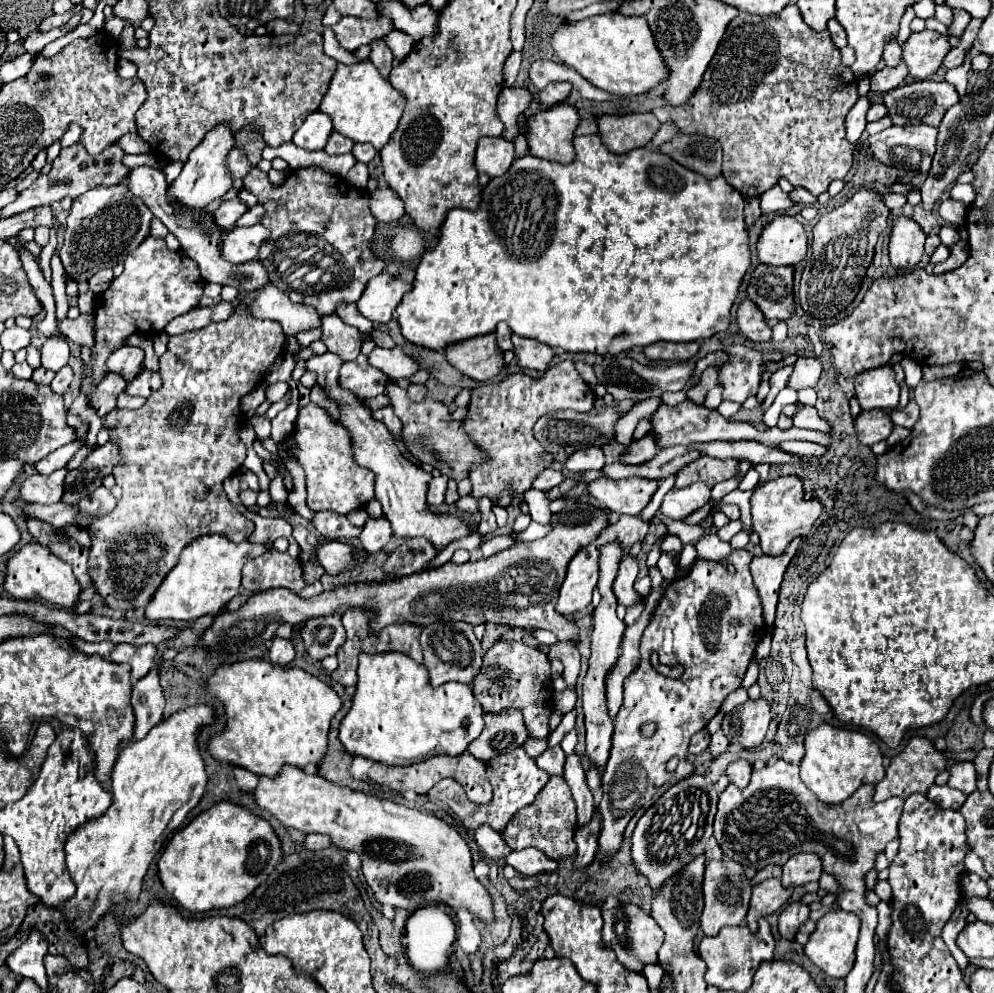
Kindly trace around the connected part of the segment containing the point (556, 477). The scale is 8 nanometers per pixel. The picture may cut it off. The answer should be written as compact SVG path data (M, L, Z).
M545 469L535 481L533 481L533 487L539 489L539 491L551 491L553 487L561 485L565 481L563 473L561 471L555 471L555 469Z

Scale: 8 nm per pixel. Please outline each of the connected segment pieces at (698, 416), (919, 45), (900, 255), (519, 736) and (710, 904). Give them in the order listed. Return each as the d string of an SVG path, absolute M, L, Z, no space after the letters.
M685 399L677 407L661 405L651 419L653 419L651 431L655 433L655 441L657 441L659 447L673 447L673 445L687 445L687 443L705 443L705 441L715 441L715 439L723 439L723 441L755 440L772 447L778 446L780 442L787 440L803 440L827 446L831 439L826 433L799 429L794 426L787 430L780 430L778 427L774 427L765 431L759 431L753 425L749 425L749 423L729 421L723 415L719 415L719 411L711 411L711 409L703 407L703 405L695 405L689 399Z
M925 29L919 33L911 33L909 41L903 45L903 59L909 65L911 77L927 79L939 71L949 51L951 51L949 37Z
M899 217L893 223L891 243L889 243L889 259L895 269L913 271L923 257L925 247L925 233L923 229L907 217Z
M509 709L503 713L487 713L483 733L469 745L467 751L487 763L493 757L505 755L521 747L527 739L529 731L525 729L523 717L517 709Z
M723 857L721 861L709 861L705 869L703 881L703 895L705 895L705 909L701 915L701 929L705 935L717 935L721 927L727 925L741 925L745 921L749 899L751 899L751 885L745 877L745 867L737 861Z

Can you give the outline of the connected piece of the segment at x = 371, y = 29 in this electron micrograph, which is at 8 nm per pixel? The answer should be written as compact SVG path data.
M343 17L331 29L333 29L339 45L345 47L347 51L355 53L357 47L387 35L389 29L393 29L393 25L387 17L379 17L377 21L367 21L367 19L359 19L359 17Z

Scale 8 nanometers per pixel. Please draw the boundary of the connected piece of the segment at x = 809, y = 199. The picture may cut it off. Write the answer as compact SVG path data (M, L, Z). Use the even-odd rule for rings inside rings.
M795 189L793 193L789 193L789 197L797 203L797 205L815 205L817 203L817 197L815 195L809 195L805 189Z

